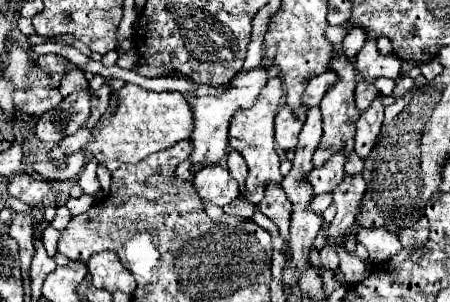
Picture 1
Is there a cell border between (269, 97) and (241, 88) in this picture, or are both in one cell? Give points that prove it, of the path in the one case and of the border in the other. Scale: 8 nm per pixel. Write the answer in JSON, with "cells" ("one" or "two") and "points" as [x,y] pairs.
{"cells":"two","points":[[230,150],[228,134],[231,119],[239,109],[248,109],[255,105],[255,101],[259,98],[260,92],[269,82],[269,79]]}

